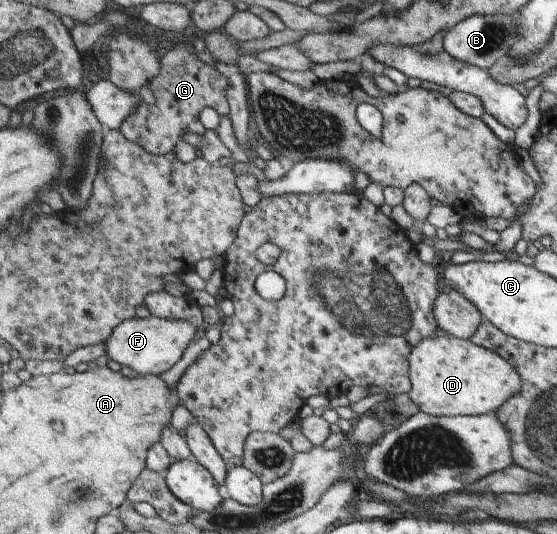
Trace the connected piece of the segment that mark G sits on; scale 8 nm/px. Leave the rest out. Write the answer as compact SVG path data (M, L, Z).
M186 33L187 45L178 44L164 52L160 60L161 73L149 83L156 98L155 103L153 105L140 103L120 127L127 139L142 145L153 155L172 156L175 145L183 139L185 133L205 135L207 129L201 123L201 111L205 107L211 107L219 116L229 116L230 83L215 66L199 59L192 45L196 36L194 33Z

